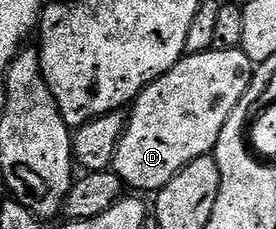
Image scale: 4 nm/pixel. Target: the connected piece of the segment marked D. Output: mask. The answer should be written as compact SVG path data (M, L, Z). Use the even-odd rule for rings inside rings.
M208 49L205 53L190 53L182 56L180 59L173 62L172 65L166 69L165 73L157 81L152 81L140 95L137 96L136 101L133 102L131 108L127 113L127 120L125 122L125 134L121 136L119 147L115 151L115 159L113 160L111 169L119 175L122 186L131 188L133 191L141 191L137 189L146 189L149 195L156 194L157 190L167 187L167 183L171 183L171 179L175 179L175 175L179 175L179 171L183 171L183 167L187 167L187 163L191 163L200 157L210 156L221 144L221 132L223 127L229 124L229 117L235 111L235 107L239 103L239 99L243 99L243 91L247 91L247 87L253 78L253 70L255 62L247 59L247 55L243 50L232 49L231 51L223 51L222 49Z

